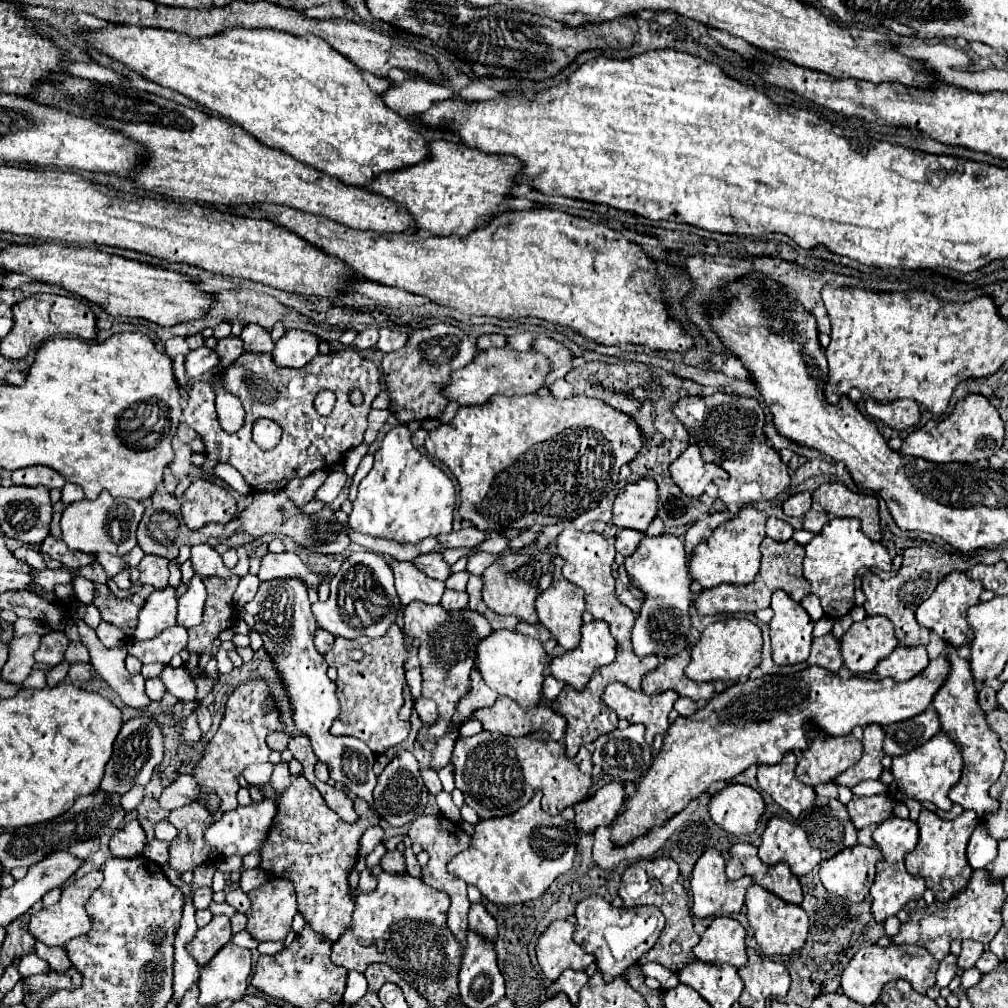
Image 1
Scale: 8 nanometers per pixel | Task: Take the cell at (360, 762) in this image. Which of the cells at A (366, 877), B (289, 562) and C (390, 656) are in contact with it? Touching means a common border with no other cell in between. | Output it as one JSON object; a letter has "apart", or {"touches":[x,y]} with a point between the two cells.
{"A":"apart","B":{"touches":[287,578]},"C":{"touches":[346,735]}}

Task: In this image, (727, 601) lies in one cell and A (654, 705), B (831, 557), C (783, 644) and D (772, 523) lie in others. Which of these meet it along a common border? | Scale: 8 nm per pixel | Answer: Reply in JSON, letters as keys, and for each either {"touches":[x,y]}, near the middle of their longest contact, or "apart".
{"A":"apart","B":{"touches":[802,571]},"C":{"touches":[785,593]},"D":{"touches":[778,541]}}

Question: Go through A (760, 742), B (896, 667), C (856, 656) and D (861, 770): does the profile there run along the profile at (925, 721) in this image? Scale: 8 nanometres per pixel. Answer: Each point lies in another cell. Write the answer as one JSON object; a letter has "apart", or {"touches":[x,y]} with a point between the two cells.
{"A":{"touches":[906,719]},"B":"apart","C":"apart","D":{"touches":[882,740]}}

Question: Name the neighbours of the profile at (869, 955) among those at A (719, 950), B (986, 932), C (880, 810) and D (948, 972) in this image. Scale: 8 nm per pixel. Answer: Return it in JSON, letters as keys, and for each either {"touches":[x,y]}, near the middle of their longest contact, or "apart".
{"A":"apart","B":{"touches":[919,945]},"C":"apart","D":{"touches":[935,972]}}

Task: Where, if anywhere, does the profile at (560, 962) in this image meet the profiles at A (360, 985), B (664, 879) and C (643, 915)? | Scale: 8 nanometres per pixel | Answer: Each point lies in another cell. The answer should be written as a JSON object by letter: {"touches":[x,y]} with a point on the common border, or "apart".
{"A":"apart","B":"apart","C":{"touches":[580,945]}}

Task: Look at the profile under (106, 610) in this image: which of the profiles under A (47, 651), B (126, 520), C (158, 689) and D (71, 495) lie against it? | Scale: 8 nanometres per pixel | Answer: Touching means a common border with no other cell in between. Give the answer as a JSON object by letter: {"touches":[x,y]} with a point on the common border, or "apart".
{"A":"apart","B":"apart","C":"apart","D":"apart"}

